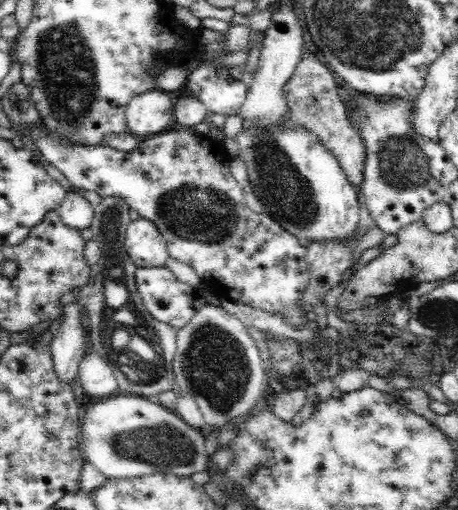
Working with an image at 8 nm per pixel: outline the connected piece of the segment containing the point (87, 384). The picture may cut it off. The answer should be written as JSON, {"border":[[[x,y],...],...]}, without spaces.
{"border":[[[97,353],[81,359],[78,368],[78,384],[86,395],[109,396],[118,388],[118,381],[113,370],[101,360]]]}

